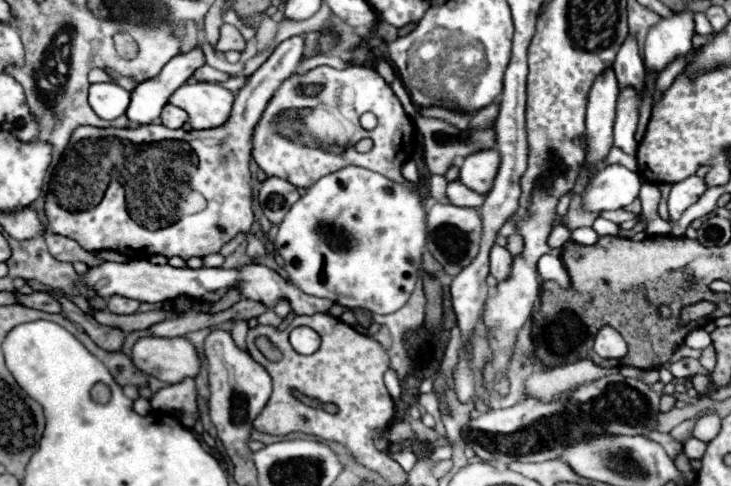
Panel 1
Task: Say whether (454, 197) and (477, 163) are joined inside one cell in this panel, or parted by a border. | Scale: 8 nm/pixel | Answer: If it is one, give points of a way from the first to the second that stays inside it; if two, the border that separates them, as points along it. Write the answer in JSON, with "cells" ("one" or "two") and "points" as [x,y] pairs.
{"cells":"two","points":[[459,179],[460,182],[464,184],[465,187],[470,188],[470,190],[473,190],[478,194],[485,195]]}

